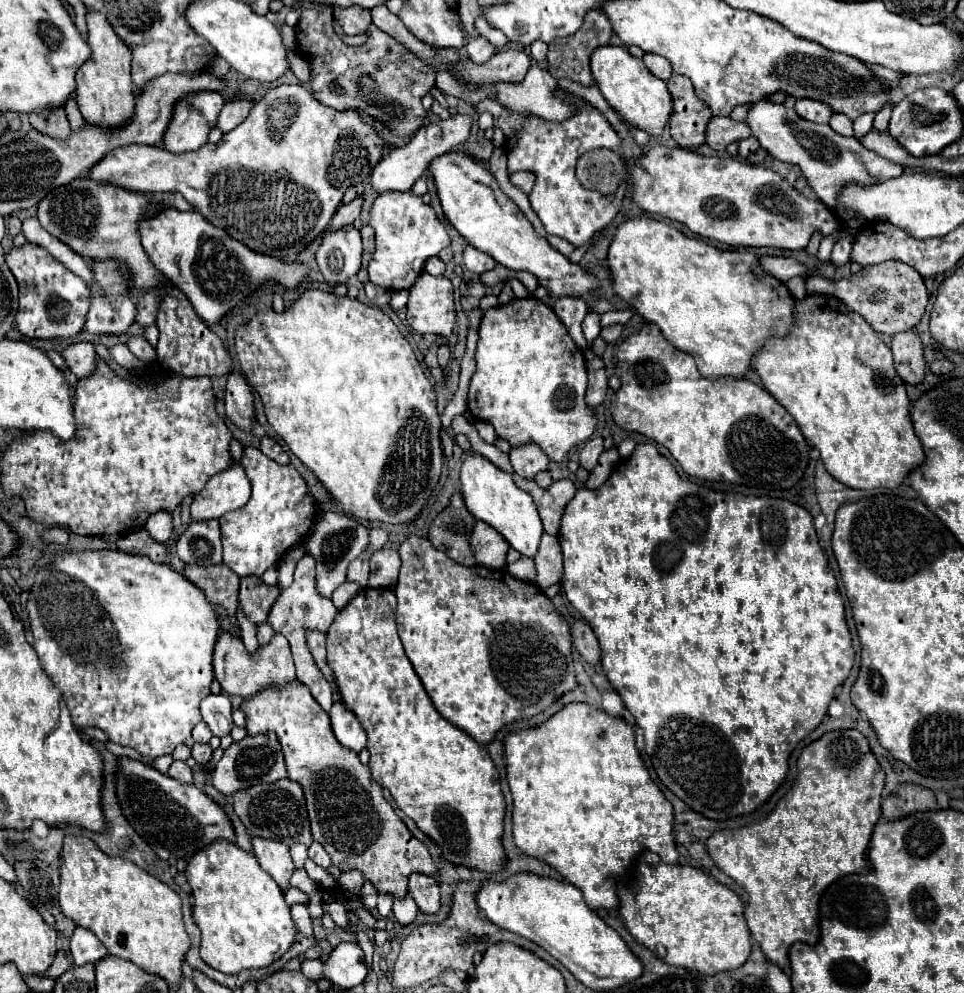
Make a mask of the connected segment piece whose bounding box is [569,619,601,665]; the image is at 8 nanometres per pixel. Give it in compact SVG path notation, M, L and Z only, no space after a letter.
M569 621L571 629L573 629L573 643L575 649L581 653L581 657L589 663L589 665L597 665L601 661L601 649L597 643L597 637L593 635L593 629L583 623L583 621Z

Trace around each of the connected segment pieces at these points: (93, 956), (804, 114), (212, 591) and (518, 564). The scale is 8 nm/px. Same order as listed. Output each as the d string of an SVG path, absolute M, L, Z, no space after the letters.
M77 927L73 937L71 937L71 957L75 965L85 965L85 963L97 963L107 955L107 949L91 935L91 931Z
M799 99L795 103L795 111L801 119L807 119L807 121L813 121L813 123L829 123L831 119L831 109L823 103L815 103L811 99Z
M225 563L209 565L209 567L185 565L183 575L191 579L195 585L199 585L211 603L225 607L229 621L237 625L235 609L239 595L239 577Z
M521 557L519 561L509 563L509 565L507 565L507 571L509 571L513 577L521 579L521 581L535 581L535 577L537 577L535 563L533 563L533 559L529 559L529 557Z

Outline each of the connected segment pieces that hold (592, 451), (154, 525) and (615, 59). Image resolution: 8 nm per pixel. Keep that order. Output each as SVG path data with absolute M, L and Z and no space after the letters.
M593 437L583 449L581 449L581 455L579 455L579 461L581 461L581 467L591 471L595 465L597 465L597 459L599 455L603 453L603 439L601 437Z
M157 511L153 513L147 523L145 529L151 533L153 539L157 539L159 543L167 543L167 539L171 537L171 513L169 511Z
M607 45L599 47L599 51L591 55L591 71L603 97L625 123L653 137L659 137L663 133L663 127L669 123L669 117L673 113L673 99L667 85L655 75L651 75L651 71L641 59L633 57L625 47Z

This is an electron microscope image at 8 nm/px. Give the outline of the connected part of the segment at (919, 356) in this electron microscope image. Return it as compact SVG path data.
M903 331L893 337L891 343L893 361L897 375L909 383L919 385L925 379L925 357L923 357L923 343L915 331Z

